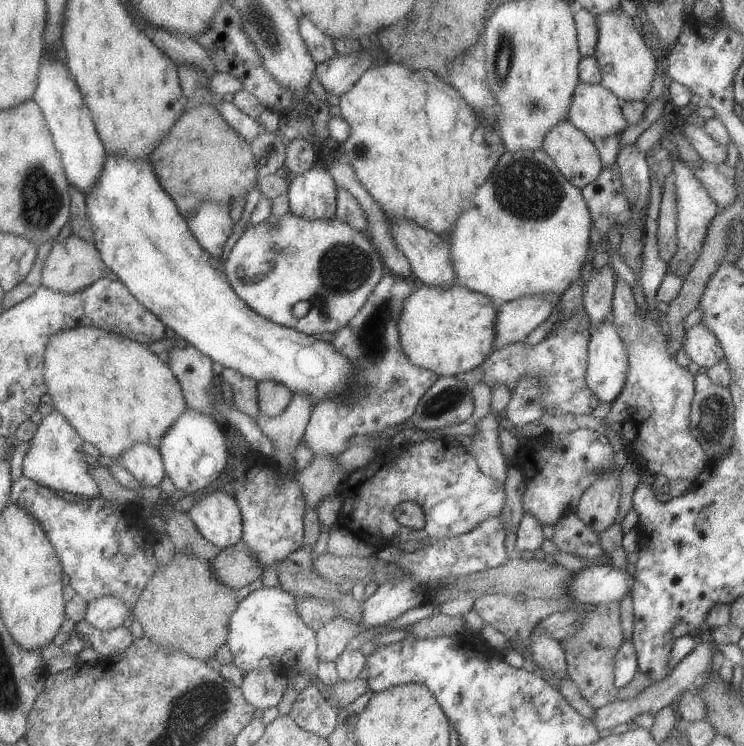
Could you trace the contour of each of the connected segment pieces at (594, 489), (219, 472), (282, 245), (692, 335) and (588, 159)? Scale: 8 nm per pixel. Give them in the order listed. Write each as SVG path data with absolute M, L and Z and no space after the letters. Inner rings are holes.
M604 474L586 489L575 511L586 526L600 534L618 520L620 496L620 481Z
M188 407L160 440L159 451L165 472L175 487L185 494L192 494L217 484L225 476L224 470L228 466L227 438L225 429L216 420Z
M288 212L284 216L276 216L276 214L270 214L264 222L260 224L249 224L240 236L239 240L234 244L228 258L223 262L224 270L226 277L228 277L228 282L230 286L234 289L234 292L237 292L238 298L244 301L244 304L248 306L264 318L279 324L280 326L285 326L286 328L293 328L294 330L300 331L304 334L315 335L322 334L324 332L338 332L340 328L344 328L358 314L358 311L366 304L368 296L372 294L374 288L382 277L384 276L384 263L381 257L381 254L378 252L378 249L375 247L375 244L371 241L370 238L366 238L362 232L348 226L345 222L340 222L336 215L332 218L326 218L326 220L308 220L308 218L300 218L296 214ZM300 300L306 300L310 304L310 309L308 313L303 317L295 317L293 315L294 304L300 302Z
M696 324L693 328L685 330L682 348L688 358L698 366L716 366L725 359L720 341L704 324Z
M569 120L559 122L550 129L550 132L544 136L543 149L554 160L564 178L578 188L594 182L603 170L600 153L594 143Z

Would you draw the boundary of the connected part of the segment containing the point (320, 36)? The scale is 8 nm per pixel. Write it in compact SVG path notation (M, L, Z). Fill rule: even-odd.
M306 17L298 19L300 36L302 36L314 62L319 65L332 60L337 55L334 41L326 36L316 24L312 24Z

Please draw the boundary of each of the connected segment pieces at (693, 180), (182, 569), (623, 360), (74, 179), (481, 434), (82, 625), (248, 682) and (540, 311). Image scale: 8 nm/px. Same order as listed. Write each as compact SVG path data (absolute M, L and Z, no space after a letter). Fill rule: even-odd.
M678 158L673 162L672 183L676 190L676 198L678 198L677 214L678 214L678 232L679 243L677 244L676 254L672 260L667 263L667 272L674 272L676 276L685 278L692 270L692 266L696 264L696 260L702 254L703 242L707 235L707 228L710 221L720 211L717 202L708 194L708 190L702 186L702 182L692 174L689 164L682 158Z
M175 552L174 559L170 564L157 563L152 580L148 582L146 590L136 602L136 608L132 612L134 620L138 621L146 635L154 644L164 646L168 650L182 650L188 656L208 662L216 656L216 650L224 646L228 636L230 617L238 608L237 590L224 586L218 582L210 570L210 562L198 560L194 556L188 556L184 552Z
M604 320L594 328L594 332L590 335L586 382L601 403L612 403L614 398L624 390L626 374L628 374L628 350L614 326L614 321Z
M44 51L40 74L36 82L38 86L32 101L40 106L48 122L48 128L51 130L54 144L61 156L69 185L78 188L84 196L88 196L90 188L100 178L102 166L108 156L104 143L97 133L92 112L84 104L79 86L68 70L63 55L59 54L59 58L56 58Z
M491 412L475 425L478 434L472 439L469 438L466 444L470 454L476 458L477 465L488 478L494 478L496 482L506 484L508 463L504 460L500 441L498 441L501 426L498 426Z
M81 620L75 624L75 628L75 632L81 635L89 646L100 651L103 657L116 658L135 640L132 632L124 626L119 626L110 632L102 632L88 624L88 621Z
M252 670L244 677L241 689L249 705L265 710L280 704L289 680L277 670Z
M538 294L522 296L502 304L496 309L496 344L493 350L524 342L532 330L553 316L554 304L558 298L556 294Z

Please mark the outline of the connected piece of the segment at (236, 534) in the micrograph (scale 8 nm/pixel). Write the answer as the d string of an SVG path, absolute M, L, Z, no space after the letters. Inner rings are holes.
M219 490L200 498L187 512L200 534L224 552L242 541L243 520L235 498Z

